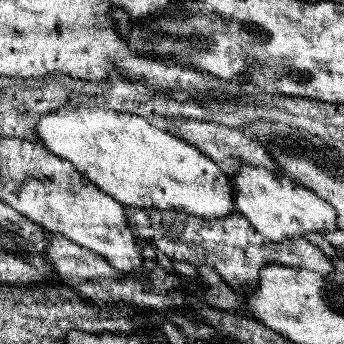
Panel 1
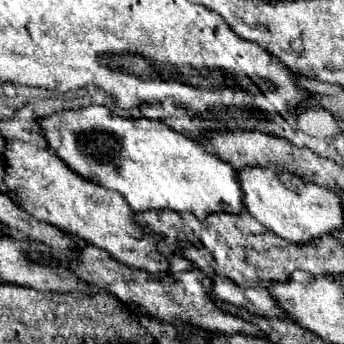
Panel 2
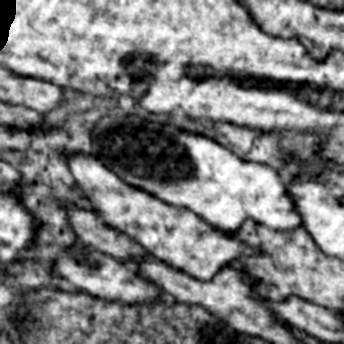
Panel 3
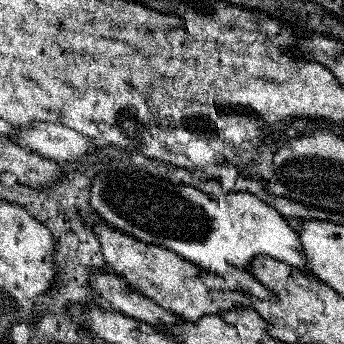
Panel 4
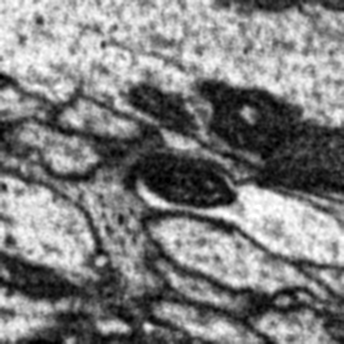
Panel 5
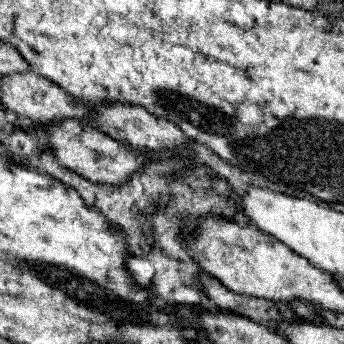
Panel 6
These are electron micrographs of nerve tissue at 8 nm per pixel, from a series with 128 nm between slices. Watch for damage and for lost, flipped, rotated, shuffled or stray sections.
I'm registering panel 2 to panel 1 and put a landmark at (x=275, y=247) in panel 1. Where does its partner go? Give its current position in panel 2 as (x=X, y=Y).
(x=258, y=232)

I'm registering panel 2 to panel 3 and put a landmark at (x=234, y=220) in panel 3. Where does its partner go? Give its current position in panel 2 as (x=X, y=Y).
(x=208, y=217)

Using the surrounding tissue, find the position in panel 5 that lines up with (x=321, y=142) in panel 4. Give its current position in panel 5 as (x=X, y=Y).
(x=332, y=123)

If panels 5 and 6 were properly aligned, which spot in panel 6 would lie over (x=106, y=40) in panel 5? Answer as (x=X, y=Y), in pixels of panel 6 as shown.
(x=104, y=28)

